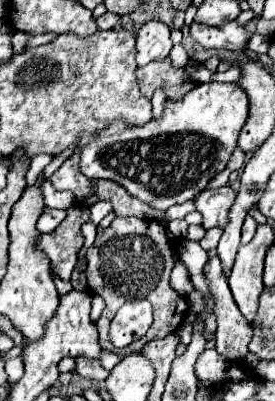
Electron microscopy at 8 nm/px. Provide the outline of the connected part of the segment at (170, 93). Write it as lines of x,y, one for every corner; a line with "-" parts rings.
169,57
165,61
153,61
145,67
139,67
137,81
145,97
153,97
157,89
163,89
167,101
179,101
185,97
185,93
197,87
197,81
185,69
175,69

